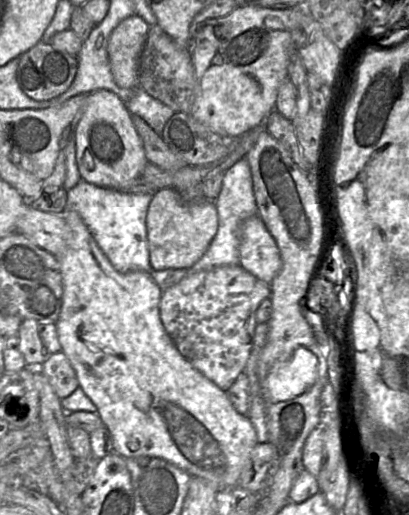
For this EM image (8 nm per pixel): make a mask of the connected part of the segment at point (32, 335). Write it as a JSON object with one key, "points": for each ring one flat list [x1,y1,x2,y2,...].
{"points":[[34,319,23,320,17,336,26,366,40,367,50,354,47,353,39,336,38,321]]}

